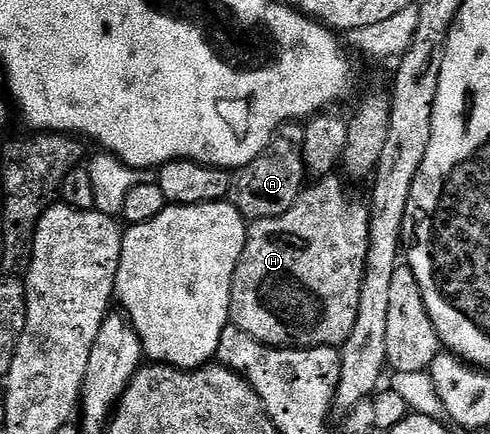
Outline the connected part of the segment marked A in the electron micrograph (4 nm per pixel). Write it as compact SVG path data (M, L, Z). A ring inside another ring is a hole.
M300 121L285 122L277 129L265 147L264 152L255 156L246 166L232 171L233 183L229 189L228 201L247 220L283 216L287 208L295 204L307 182L307 171L303 160L303 136L305 127Z

